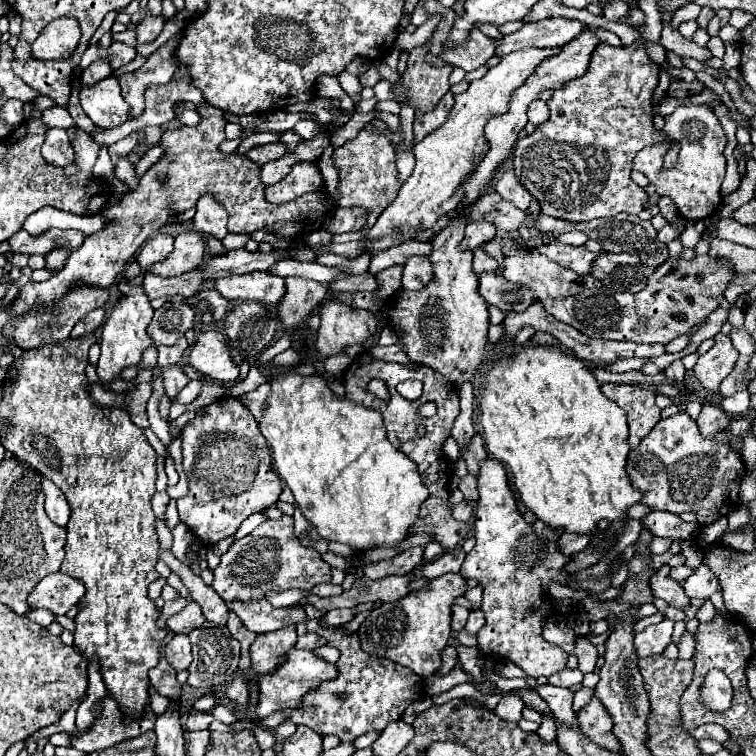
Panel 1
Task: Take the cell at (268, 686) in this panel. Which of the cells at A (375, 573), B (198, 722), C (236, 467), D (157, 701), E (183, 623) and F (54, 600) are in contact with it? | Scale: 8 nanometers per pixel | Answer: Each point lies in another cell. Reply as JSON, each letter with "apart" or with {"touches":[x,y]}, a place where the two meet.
{"A":"apart","B":"apart","C":"apart","D":"apart","E":"apart","F":"apart"}

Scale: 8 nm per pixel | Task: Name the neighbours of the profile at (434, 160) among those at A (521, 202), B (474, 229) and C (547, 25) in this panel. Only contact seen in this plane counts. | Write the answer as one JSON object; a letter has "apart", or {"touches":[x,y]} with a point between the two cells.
{"A":"apart","B":"apart","C":{"touches":[532,46]}}

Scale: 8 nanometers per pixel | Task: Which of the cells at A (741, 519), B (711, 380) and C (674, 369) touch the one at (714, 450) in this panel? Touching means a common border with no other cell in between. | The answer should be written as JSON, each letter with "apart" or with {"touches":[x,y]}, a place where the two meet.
{"A":{"touches":[734,510]},"B":"apart","C":"apart"}

